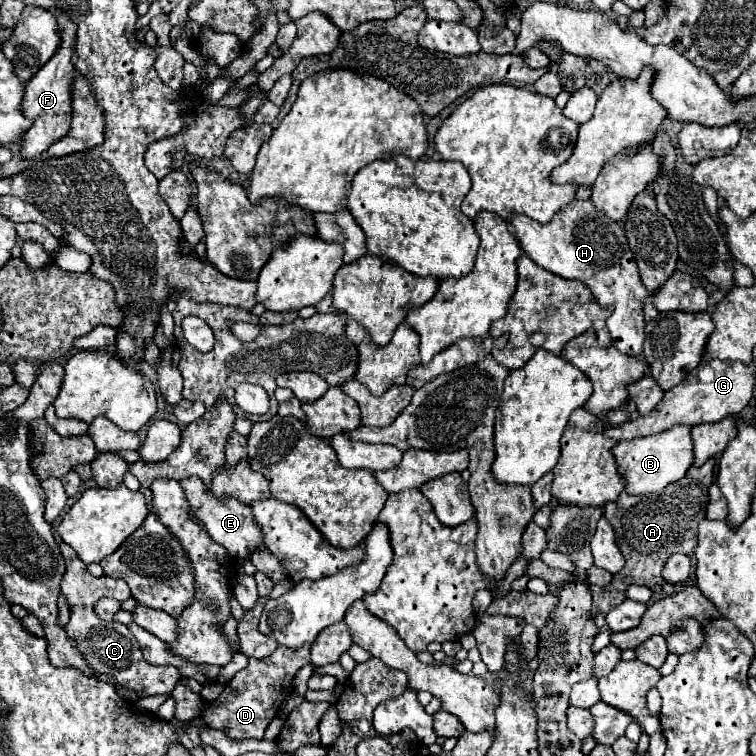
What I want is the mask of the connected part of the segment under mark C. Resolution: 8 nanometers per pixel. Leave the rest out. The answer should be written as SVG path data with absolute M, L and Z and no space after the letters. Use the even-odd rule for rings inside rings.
M60 543L60 551L62 551L64 561L66 561L66 573L62 577L62 593L68 597L68 603L70 603L70 609L72 609L72 617L70 617L70 623L66 625L66 633L68 633L70 639L76 641L78 651L82 655L86 655L84 659L88 661L88 665L92 669L96 669L98 673L108 673L108 675L116 677L120 685L140 693L142 697L170 695L176 681L180 679L178 669L172 667L172 665L154 667L154 665L146 663L144 657L142 657L140 645L134 639L134 635L128 631L128 627L124 627L122 623L116 623L116 621L102 621L92 609L94 601L98 601L102 597L130 599L128 585L122 579L112 579L112 577L106 577L106 575L92 577L86 571L86 565L78 559L76 551L70 549L66 543Z

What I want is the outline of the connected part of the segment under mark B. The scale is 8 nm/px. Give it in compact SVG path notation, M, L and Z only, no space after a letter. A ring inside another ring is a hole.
M678 425L678 427L666 429L658 435L638 437L638 439L630 439L630 441L618 441L612 447L612 453L616 457L620 473L626 479L626 493L640 495L640 493L662 491L666 485L684 477L686 469L694 461L694 445L690 439L690 431L692 431L692 427Z

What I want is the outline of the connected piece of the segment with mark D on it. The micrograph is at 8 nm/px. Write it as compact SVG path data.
M278 647L270 657L248 659L246 669L234 675L216 701L204 703L200 719L206 727L224 731L230 739L262 739L266 727L280 711L286 695L292 693L292 679L296 671L310 663L310 647Z

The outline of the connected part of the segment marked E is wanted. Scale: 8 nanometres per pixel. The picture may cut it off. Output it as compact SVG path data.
M196 477L182 479L180 487L190 503L190 511L204 523L206 533L216 543L220 543L228 549L228 555L232 559L246 559L250 555L250 549L254 549L262 543L262 531L260 531L260 527L256 527L256 521L254 521L248 505L238 503L238 499L214 499L214 495L210 495L208 487Z

